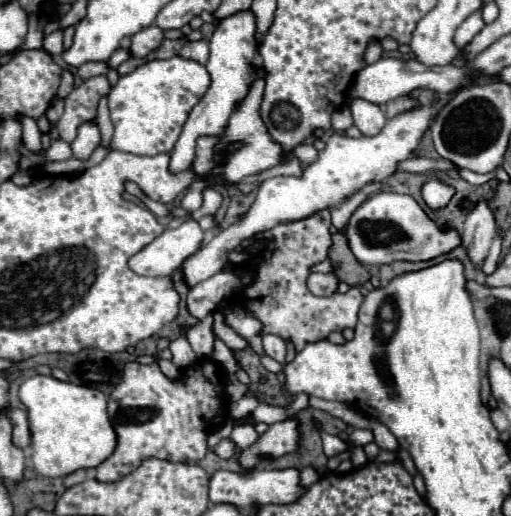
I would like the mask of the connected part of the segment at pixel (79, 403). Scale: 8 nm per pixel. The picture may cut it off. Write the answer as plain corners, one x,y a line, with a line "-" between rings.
36,374
22,382
18,394
30,422
32,466
40,476
58,478
80,468
96,468
114,452
116,432
106,414
108,400
100,390

